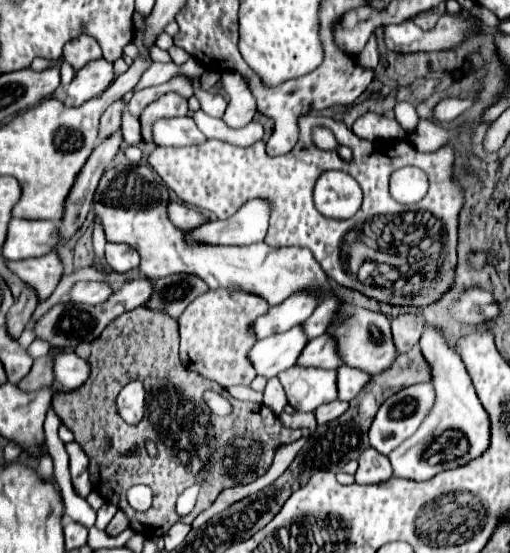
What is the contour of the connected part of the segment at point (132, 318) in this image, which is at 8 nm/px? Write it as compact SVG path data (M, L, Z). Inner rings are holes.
M137 307L133 311L123 313L121 317L113 319L113 323L109 323L109 327L105 327L105 331L91 343L83 343L81 347L75 349L75 353L85 359L91 365L91 373L89 379L73 389L73 391L55 391L53 395L53 409L59 415L61 423L67 425L73 435L75 441L83 447L83 451L89 457L89 475L93 481L95 491L101 493L101 497L113 505L117 505L121 511L125 511L125 515L129 517L131 529L141 533L143 537L163 537L177 521L183 523L191 523L203 509L207 509L211 505L211 501L221 493L221 489L233 487L233 485L245 485L255 481L257 477L261 477L271 461L273 461L273 451L281 445L287 443L289 439L297 441L301 437L309 435L309 429L297 429L297 431L289 431L283 427L283 423L279 421L277 415L267 413L269 409L255 405L255 403L245 403L233 397L227 397L233 405L233 413L227 417L219 417L215 413L211 413L211 409L207 407L203 393L207 389L223 393L223 387L219 383L213 383L197 373L191 373L189 369L183 367L183 363L179 361L179 333L177 333L177 321L171 319L169 315L165 315L163 311L153 311L147 307ZM121 377L129 377L129 379L139 379L147 391L147 403L145 403L145 417L139 425L127 425L115 409L115 397L121 391ZM153 441L157 447L157 457L149 457L145 443ZM205 443L215 443L213 453L207 457L205 461ZM139 445L139 455L129 457L127 451ZM197 481L207 481L207 487L203 487L203 491L197 497L197 505L195 509L185 515L179 517L175 511L175 503L177 497L191 487ZM143 483L147 487L153 489L153 505L145 511L139 513L135 509L131 509L131 505L127 503L127 491L129 487Z

